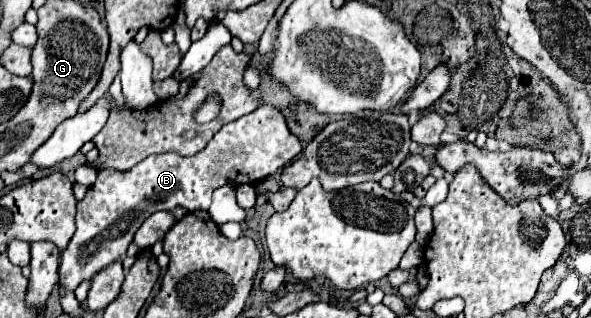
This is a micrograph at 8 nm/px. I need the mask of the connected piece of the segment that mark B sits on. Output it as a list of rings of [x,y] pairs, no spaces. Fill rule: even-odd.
[[[260,105],[256,111],[224,125],[210,143],[194,157],[172,153],[152,155],[128,171],[102,169],[96,183],[78,203],[76,233],[60,257],[60,287],[76,291],[82,281],[90,281],[104,267],[120,261],[146,217],[176,205],[188,211],[206,211],[214,189],[224,183],[258,183],[284,169],[302,151],[300,141],[288,131],[284,115],[272,105]]]

